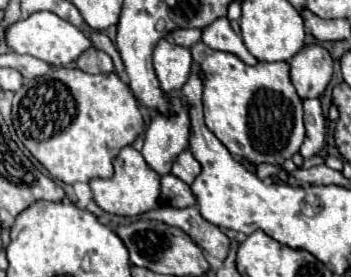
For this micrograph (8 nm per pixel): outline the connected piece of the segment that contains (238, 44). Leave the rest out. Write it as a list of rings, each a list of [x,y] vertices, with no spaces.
[[[215,19],[211,25],[207,25],[205,29],[201,29],[203,35],[203,43],[211,49],[219,49],[219,51],[229,51],[233,55],[237,55],[241,61],[245,61],[247,65],[255,65],[257,59],[247,51],[243,39],[239,35],[233,33],[229,19]]]

